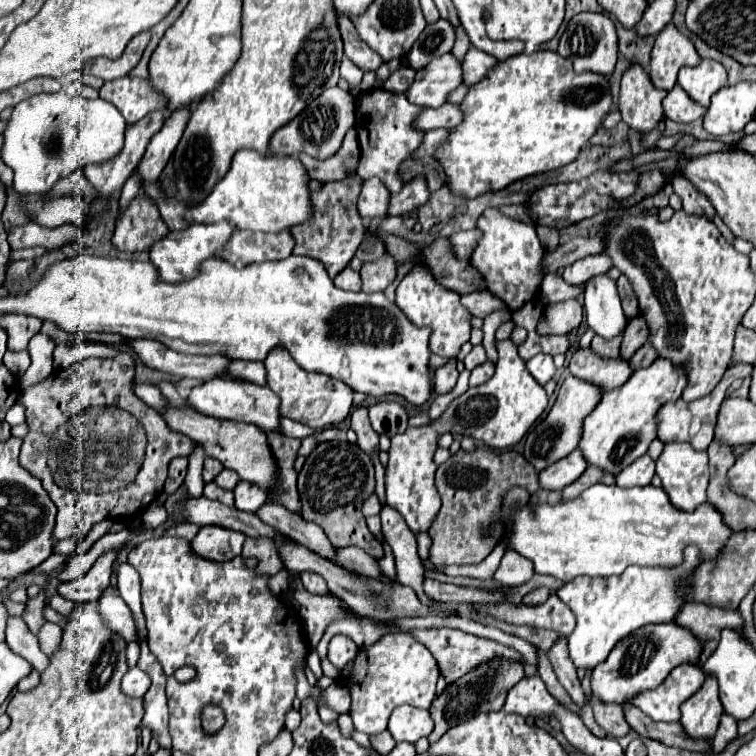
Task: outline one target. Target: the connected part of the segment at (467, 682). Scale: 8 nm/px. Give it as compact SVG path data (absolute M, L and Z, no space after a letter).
M486 662L472 670L470 674L464 674L458 678L458 682L452 682L444 688L442 694L438 694L430 706L430 714L434 720L434 732L428 736L430 744L436 742L448 728L464 722L466 718L478 714L478 712L490 712L500 710L504 706L508 690L524 678L522 666L510 666L510 662Z

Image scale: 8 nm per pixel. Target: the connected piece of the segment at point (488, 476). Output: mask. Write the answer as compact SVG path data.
M478 446L474 452L458 450L444 464L440 464L436 470L436 488L442 498L442 508L428 530L432 536L430 562L436 566L482 562L502 540L504 526L494 520L494 516L500 512L504 494L514 486L526 488L530 494L540 488L534 466L530 466L530 462L514 450Z

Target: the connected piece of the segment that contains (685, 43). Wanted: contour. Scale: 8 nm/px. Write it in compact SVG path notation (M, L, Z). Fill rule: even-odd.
M668 24L656 36L648 74L656 88L672 90L678 70L682 66L696 66L698 62L700 56L694 50L694 44L686 36L682 36L674 24Z

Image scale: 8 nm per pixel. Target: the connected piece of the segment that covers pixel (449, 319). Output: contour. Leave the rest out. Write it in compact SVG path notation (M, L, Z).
M418 266L418 270L410 270L396 288L396 304L410 318L410 322L432 330L432 336L430 336L432 354L450 358L458 354L464 342L468 342L474 316L468 312L466 306L462 306L458 292L446 290L446 286L438 286L438 282L430 278L430 270L422 270L422 266Z

